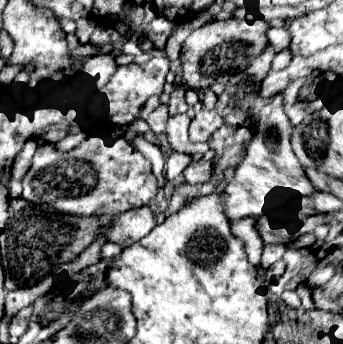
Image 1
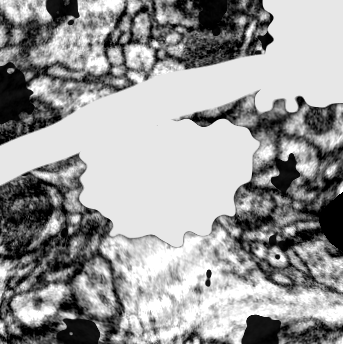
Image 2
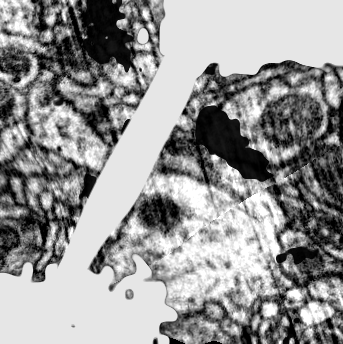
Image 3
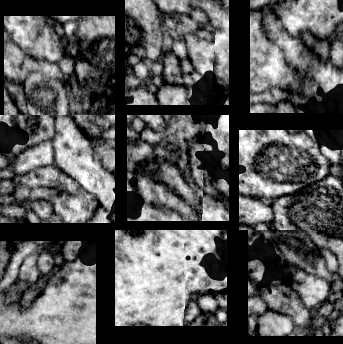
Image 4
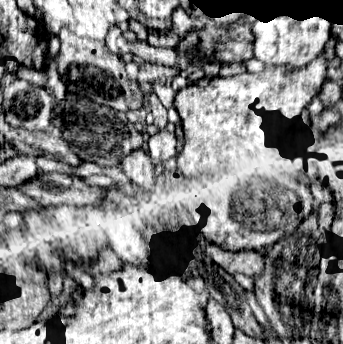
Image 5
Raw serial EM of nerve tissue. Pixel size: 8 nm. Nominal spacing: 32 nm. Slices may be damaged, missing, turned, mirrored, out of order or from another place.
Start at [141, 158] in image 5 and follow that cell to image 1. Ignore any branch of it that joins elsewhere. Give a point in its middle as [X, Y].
[200, 127]

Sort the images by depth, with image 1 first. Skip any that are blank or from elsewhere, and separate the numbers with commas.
1, 3, 4, 2, 5

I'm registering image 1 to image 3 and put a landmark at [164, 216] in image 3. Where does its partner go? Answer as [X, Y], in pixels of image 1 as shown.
[202, 250]

